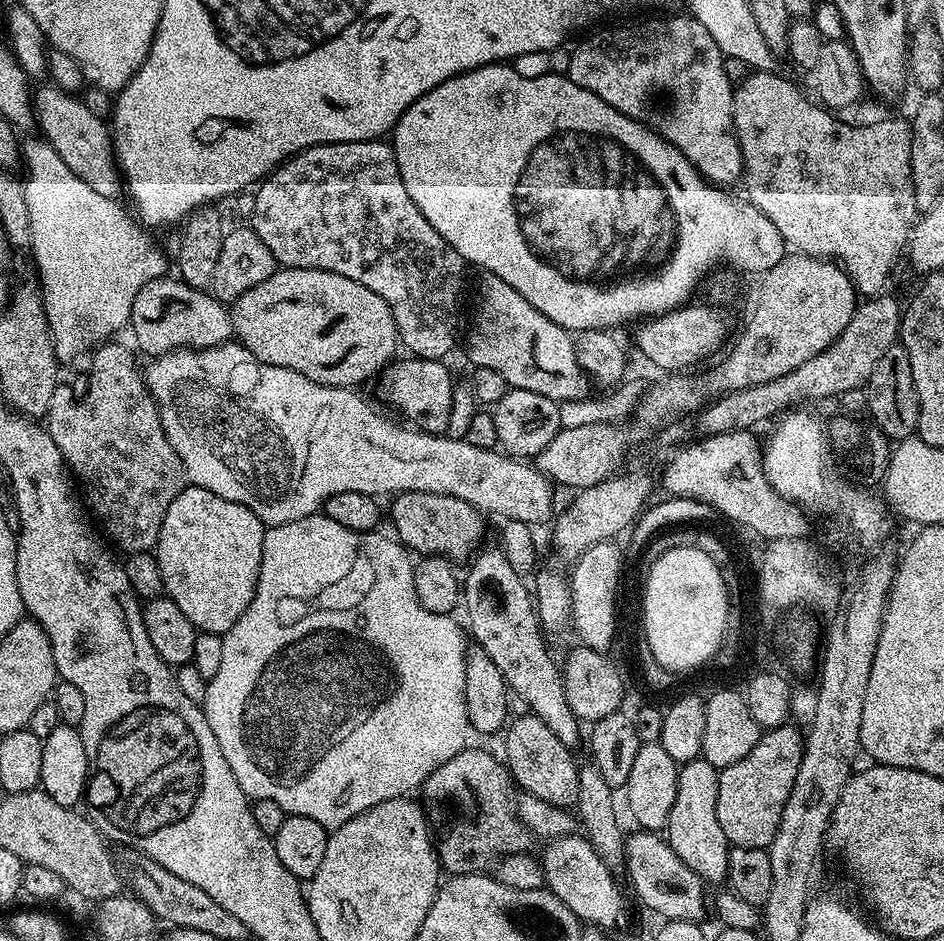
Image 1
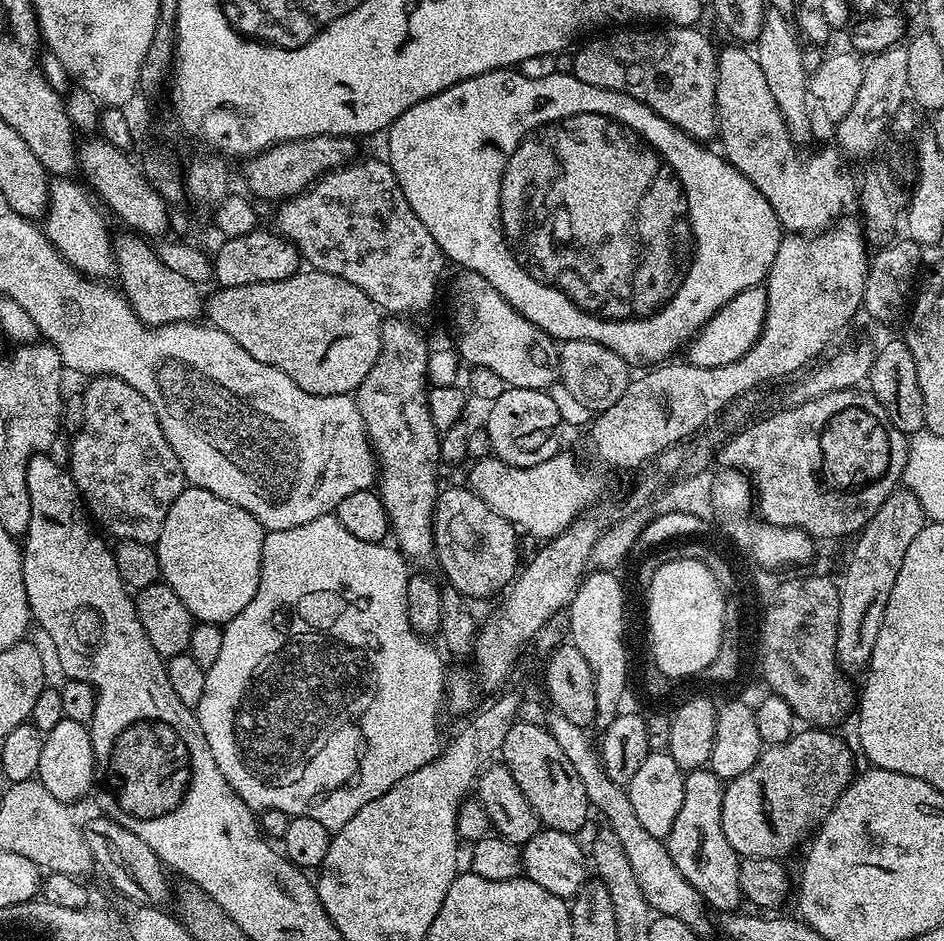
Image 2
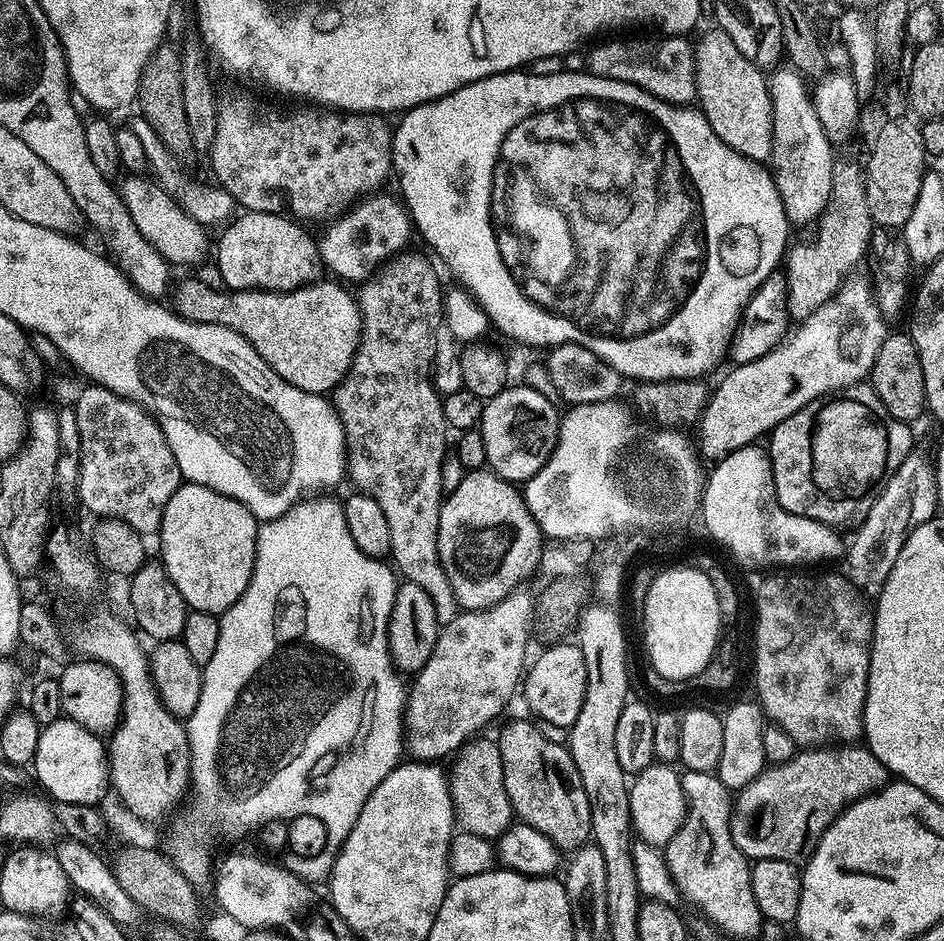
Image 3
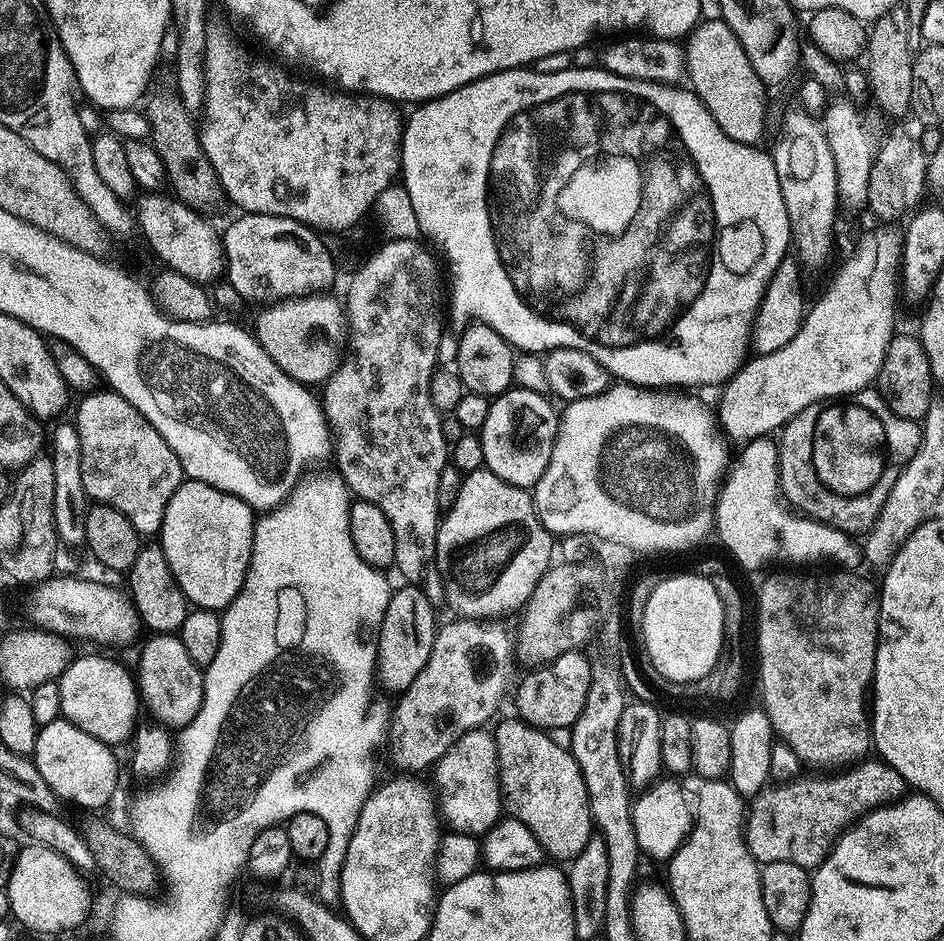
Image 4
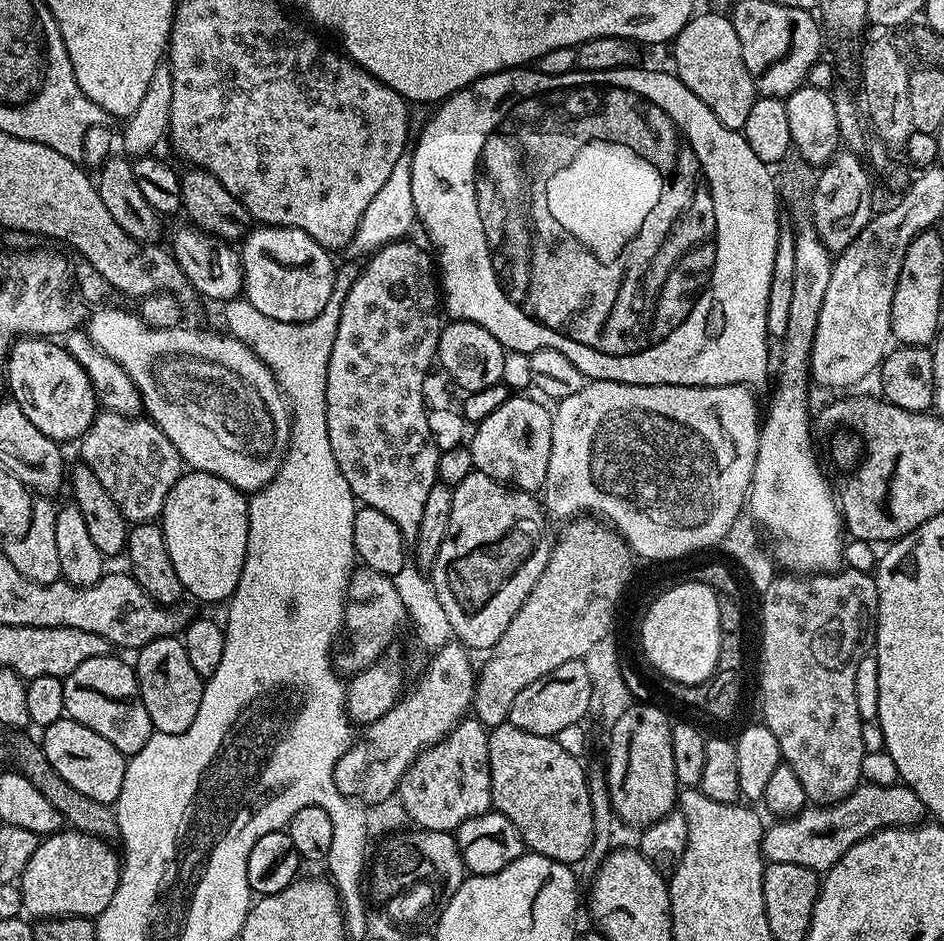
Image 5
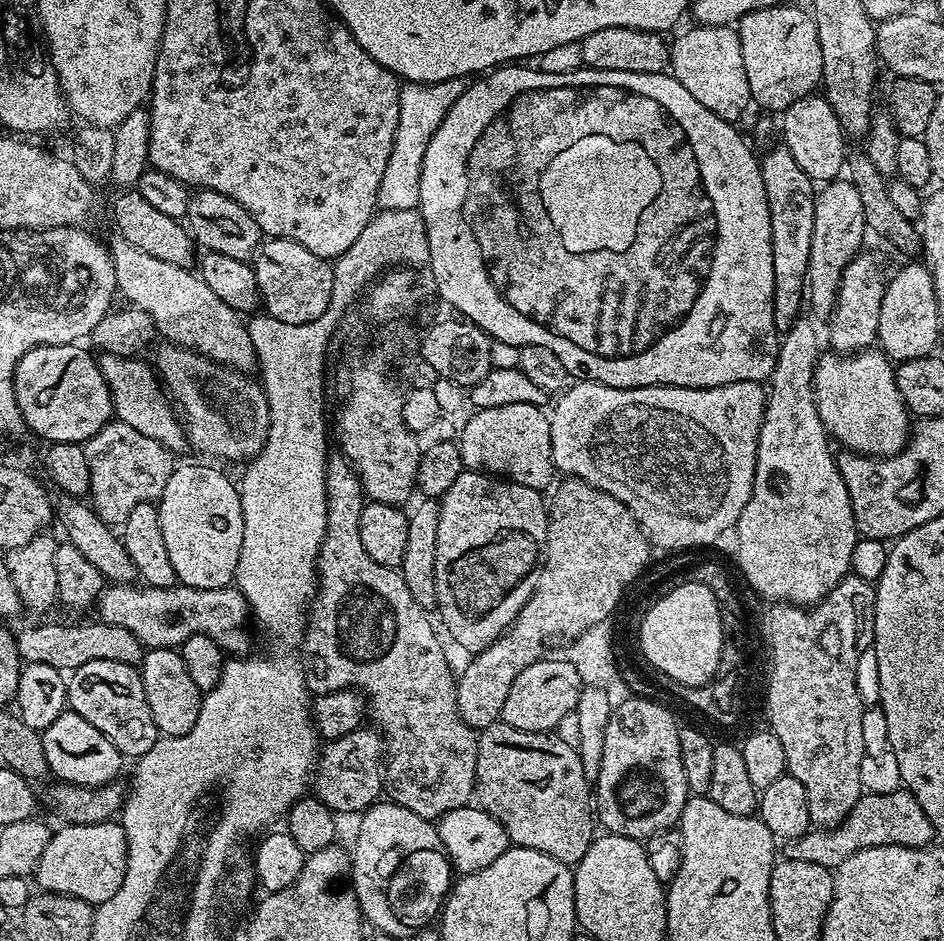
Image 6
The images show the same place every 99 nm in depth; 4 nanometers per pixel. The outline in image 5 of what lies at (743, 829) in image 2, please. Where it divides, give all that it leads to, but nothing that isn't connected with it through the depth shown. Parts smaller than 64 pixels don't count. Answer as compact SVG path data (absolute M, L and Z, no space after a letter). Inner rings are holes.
M903 782L896 784L861 783L845 800L837 804L805 806L793 816L777 819L764 829L761 853L769 864L794 862L794 866L806 866L818 874L833 868L860 840L880 832L883 828L906 828L915 826L925 819L926 809L922 798Z

